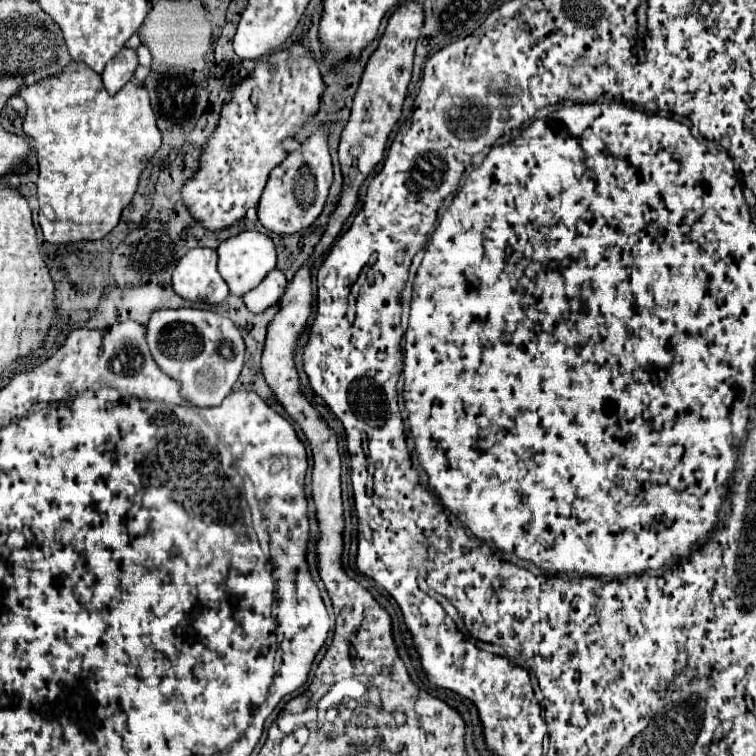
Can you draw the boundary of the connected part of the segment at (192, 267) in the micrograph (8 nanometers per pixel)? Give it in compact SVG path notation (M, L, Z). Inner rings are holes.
M194 248L180 258L172 272L172 288L184 300L204 300L220 304L230 294L226 282L216 270L218 254L210 248Z

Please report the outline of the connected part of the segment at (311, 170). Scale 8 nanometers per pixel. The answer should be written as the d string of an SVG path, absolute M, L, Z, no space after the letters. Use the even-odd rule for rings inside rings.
M322 128L316 130L314 136L310 136L302 144L302 148L290 152L286 160L272 170L258 204L258 220L266 230L280 236L306 230L322 214L330 186L332 186L332 162L326 144L326 132Z

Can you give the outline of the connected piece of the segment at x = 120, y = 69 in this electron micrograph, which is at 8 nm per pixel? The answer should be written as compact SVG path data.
M130 48L120 50L120 54L116 54L116 58L112 58L112 62L108 62L106 70L102 72L102 82L108 94L116 94L126 82L130 82L134 78L136 66L138 66L136 52Z

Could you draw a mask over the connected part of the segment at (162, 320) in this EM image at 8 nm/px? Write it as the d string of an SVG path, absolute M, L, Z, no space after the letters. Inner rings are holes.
M180 308L180 310L158 310L146 324L148 346L156 364L172 378L182 384L182 394L196 406L218 406L232 390L244 366L244 340L238 328L222 314ZM172 324L190 324L194 330L172 330Z

